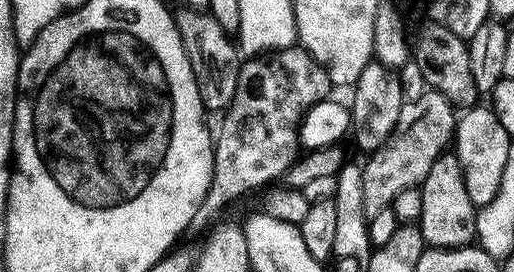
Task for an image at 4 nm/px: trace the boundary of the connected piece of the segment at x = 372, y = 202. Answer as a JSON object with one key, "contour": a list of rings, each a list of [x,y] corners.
{"contour":[[[425,89],[418,99],[402,102],[399,121],[378,151],[364,160],[361,176],[363,177],[363,205],[366,209],[392,207],[395,197],[403,189],[420,188],[421,182],[431,173],[431,165],[443,153],[445,142],[450,142],[455,131],[455,108],[440,92]]]}

